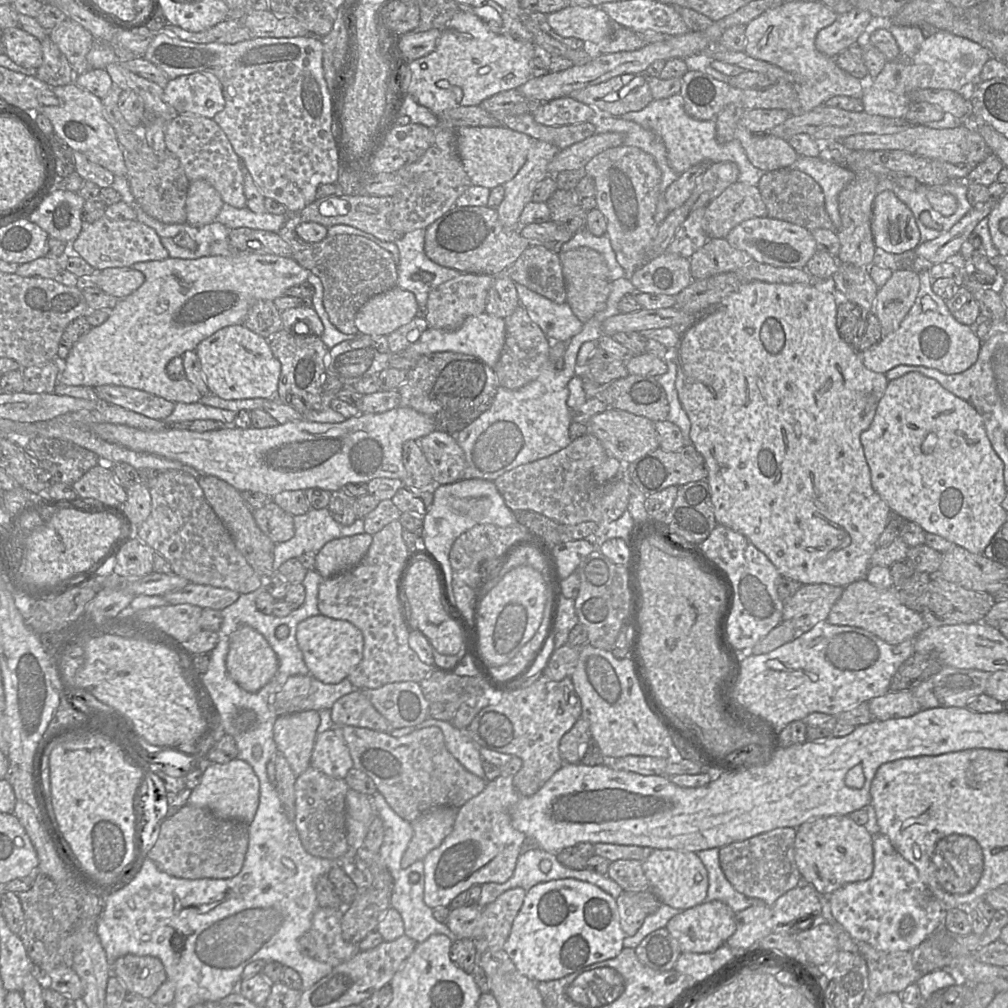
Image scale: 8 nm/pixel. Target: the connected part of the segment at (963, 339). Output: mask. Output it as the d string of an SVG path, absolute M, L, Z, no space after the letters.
M928 270L919 272L920 289L916 300L899 328L870 348L857 352L865 367L887 373L898 365L925 366L944 374L958 374L969 369L978 359L982 341L972 327L959 323L950 313L945 300L932 290Z

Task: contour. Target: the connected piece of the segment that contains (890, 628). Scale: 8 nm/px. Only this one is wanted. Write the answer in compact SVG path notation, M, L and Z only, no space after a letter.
M865 578L844 587L826 621L833 625L862 628L891 645L915 638L927 626L920 612L910 609L900 601L897 587L878 588Z

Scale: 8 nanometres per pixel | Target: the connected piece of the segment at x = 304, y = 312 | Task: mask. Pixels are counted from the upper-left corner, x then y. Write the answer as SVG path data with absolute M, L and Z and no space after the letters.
M312 307L290 308L280 312L282 328L299 336L315 335L321 337L324 326Z

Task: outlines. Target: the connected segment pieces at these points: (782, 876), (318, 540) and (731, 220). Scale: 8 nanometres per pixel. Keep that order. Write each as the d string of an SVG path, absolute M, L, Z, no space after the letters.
M780 827L719 849L720 867L733 888L747 897L762 899L772 905L775 900L802 880L794 859L796 828Z
M327 508L310 509L305 514L293 516L295 534L282 543L275 543L273 571L291 558L298 558L306 552L318 552L327 542L347 536L362 534L363 518L357 518L349 526L336 522Z
M736 181L706 206L703 229L708 239L725 239L729 232L743 221L765 216L767 208L758 186Z

